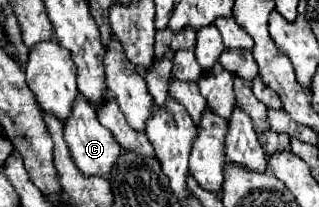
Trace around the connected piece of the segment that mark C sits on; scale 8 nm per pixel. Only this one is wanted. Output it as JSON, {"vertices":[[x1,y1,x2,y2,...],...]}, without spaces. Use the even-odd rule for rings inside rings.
{"vertices":[[79,94,79,98,75,98,75,106,71,108,71,114,63,120,63,136,65,136,65,142,71,150,71,156,77,164,77,168,83,174,105,176,115,166,117,156,121,152,113,134,105,126,99,124,97,114,95,114,95,106,91,106,87,102,87,98,81,98,81,94]]}

